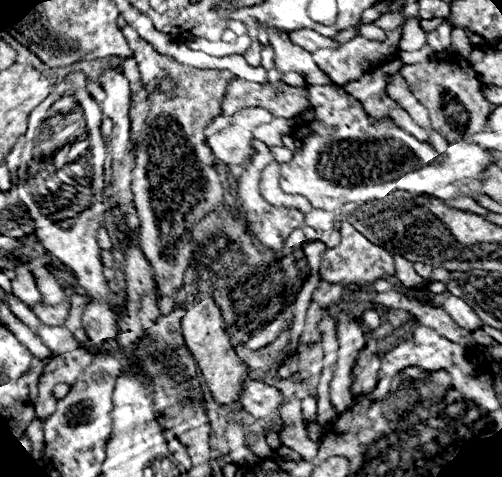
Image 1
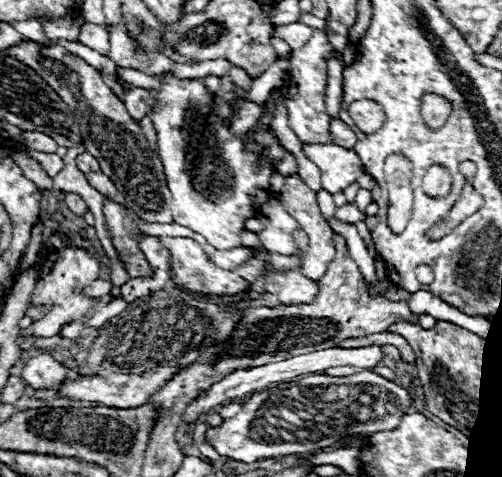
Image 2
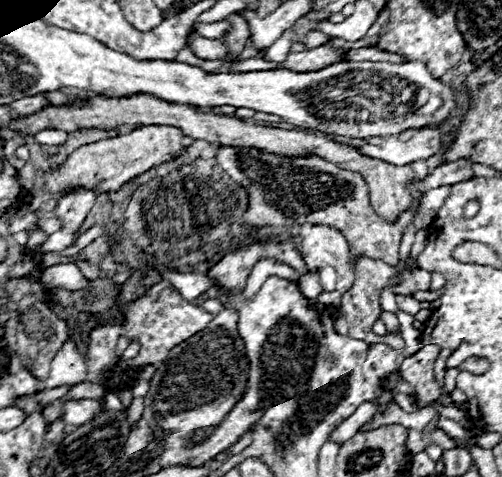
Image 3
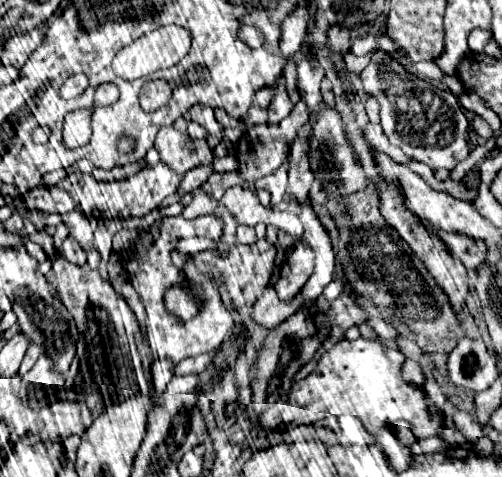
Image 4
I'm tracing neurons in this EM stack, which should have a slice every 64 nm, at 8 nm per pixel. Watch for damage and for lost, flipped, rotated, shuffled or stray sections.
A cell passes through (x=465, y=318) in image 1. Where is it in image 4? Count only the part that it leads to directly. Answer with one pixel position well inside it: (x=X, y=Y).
(x=190, y=467)

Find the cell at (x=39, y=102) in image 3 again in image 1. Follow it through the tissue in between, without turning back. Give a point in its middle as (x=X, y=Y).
(x=176, y=447)

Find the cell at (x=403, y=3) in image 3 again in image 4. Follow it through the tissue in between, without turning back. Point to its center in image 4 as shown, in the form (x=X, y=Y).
(x=414, y=18)

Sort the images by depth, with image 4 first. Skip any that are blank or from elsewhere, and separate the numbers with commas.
4, 2, 1, 3

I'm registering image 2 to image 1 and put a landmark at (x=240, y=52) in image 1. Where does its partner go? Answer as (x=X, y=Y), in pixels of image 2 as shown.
(x=357, y=220)

